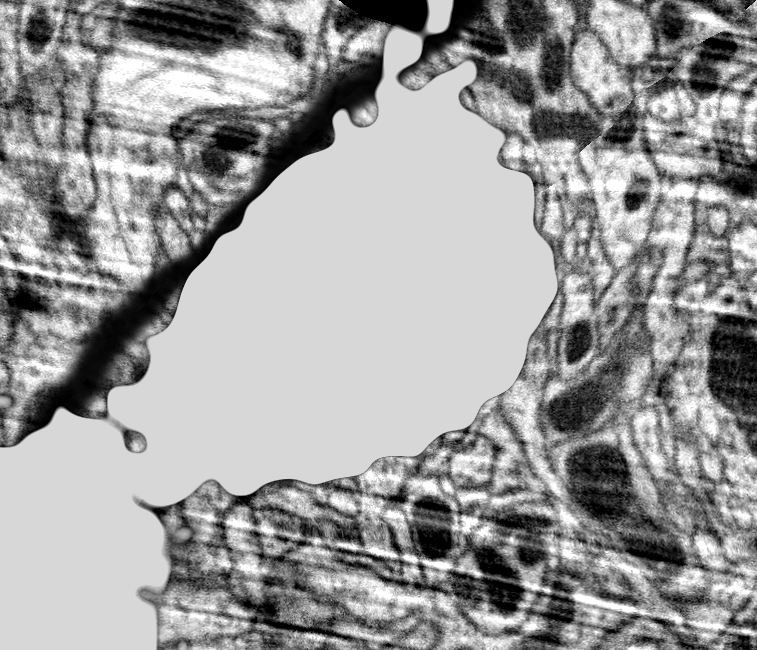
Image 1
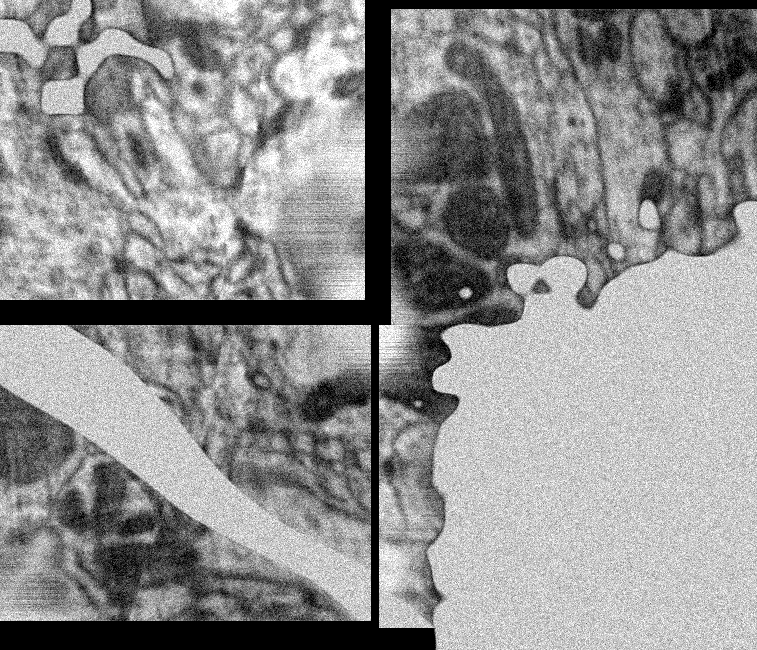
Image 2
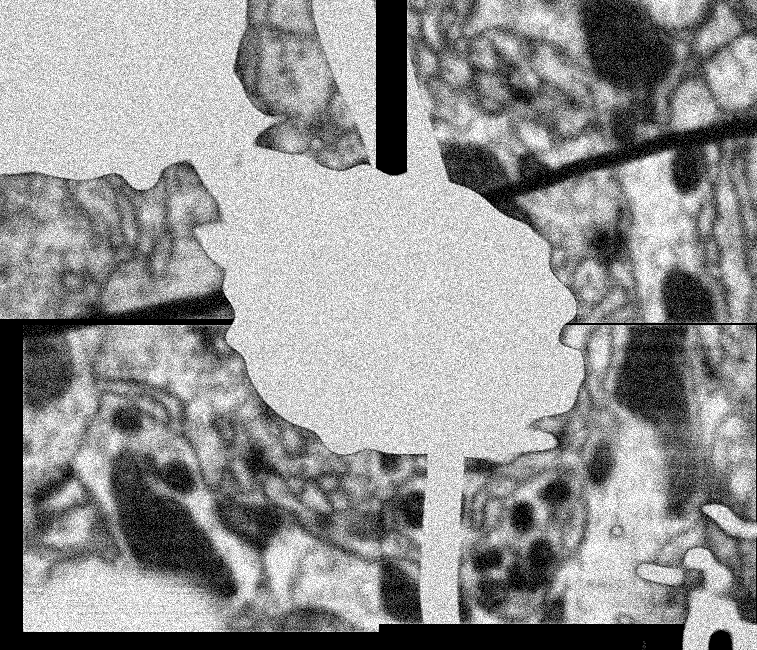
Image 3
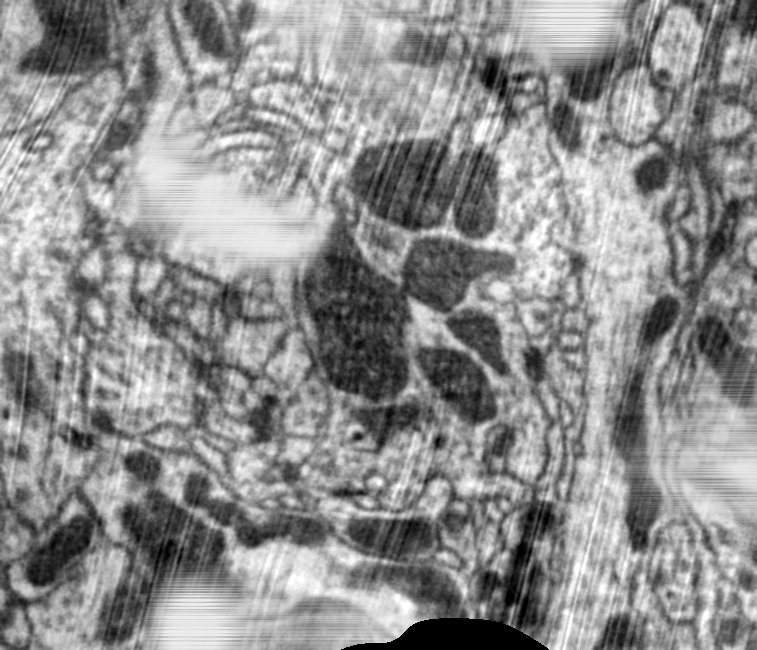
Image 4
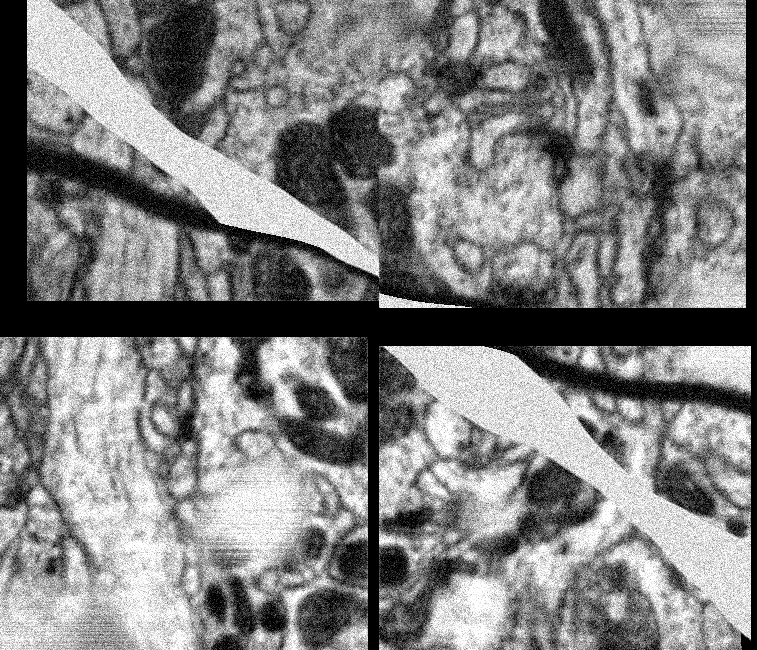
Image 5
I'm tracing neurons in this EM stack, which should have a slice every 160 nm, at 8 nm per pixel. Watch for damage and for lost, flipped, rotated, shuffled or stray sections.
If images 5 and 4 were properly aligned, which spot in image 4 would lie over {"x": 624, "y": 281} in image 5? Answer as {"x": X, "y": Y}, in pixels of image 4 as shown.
{"x": 111, "y": 293}

